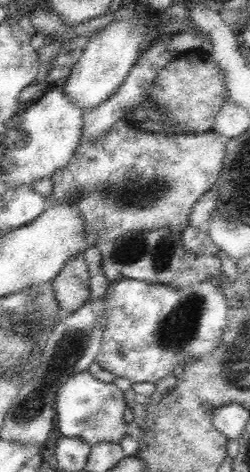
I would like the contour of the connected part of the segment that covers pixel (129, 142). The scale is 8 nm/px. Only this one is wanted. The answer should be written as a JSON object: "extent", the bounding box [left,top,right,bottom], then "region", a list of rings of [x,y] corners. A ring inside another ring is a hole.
{"extent":[49,117,227,247],"region":[[[123,117],[95,141],[80,142],[69,163],[50,177],[54,186],[49,201],[79,206],[79,214],[85,222],[88,235],[91,233],[97,235],[97,247],[99,242],[115,240],[132,232],[163,228],[182,233],[189,226],[189,219],[197,201],[215,185],[221,171],[221,163],[225,159],[223,139],[227,138],[217,132],[211,130],[198,134],[183,134],[181,131],[171,134],[141,132],[136,124],[138,122]]]}

